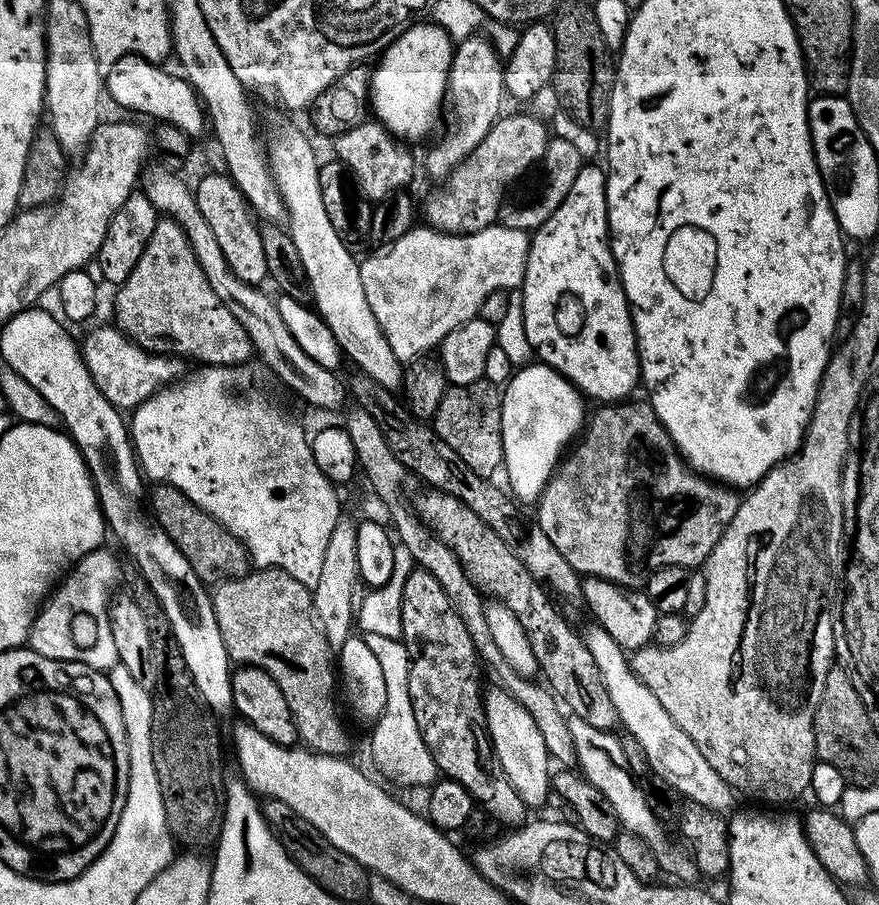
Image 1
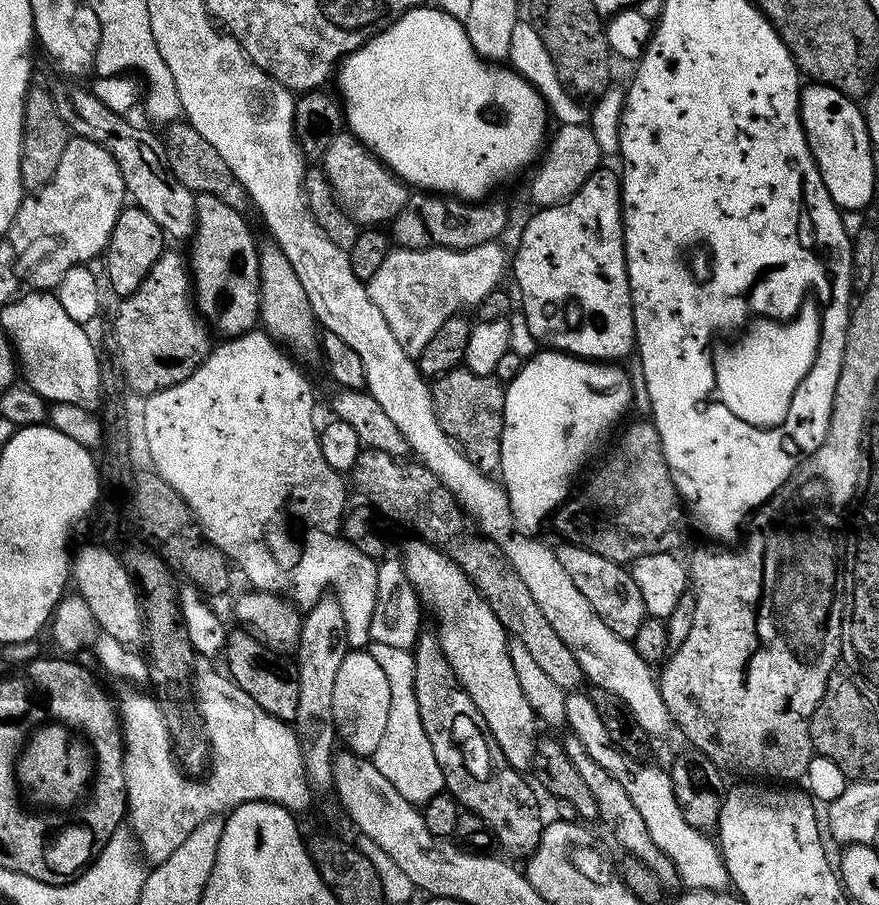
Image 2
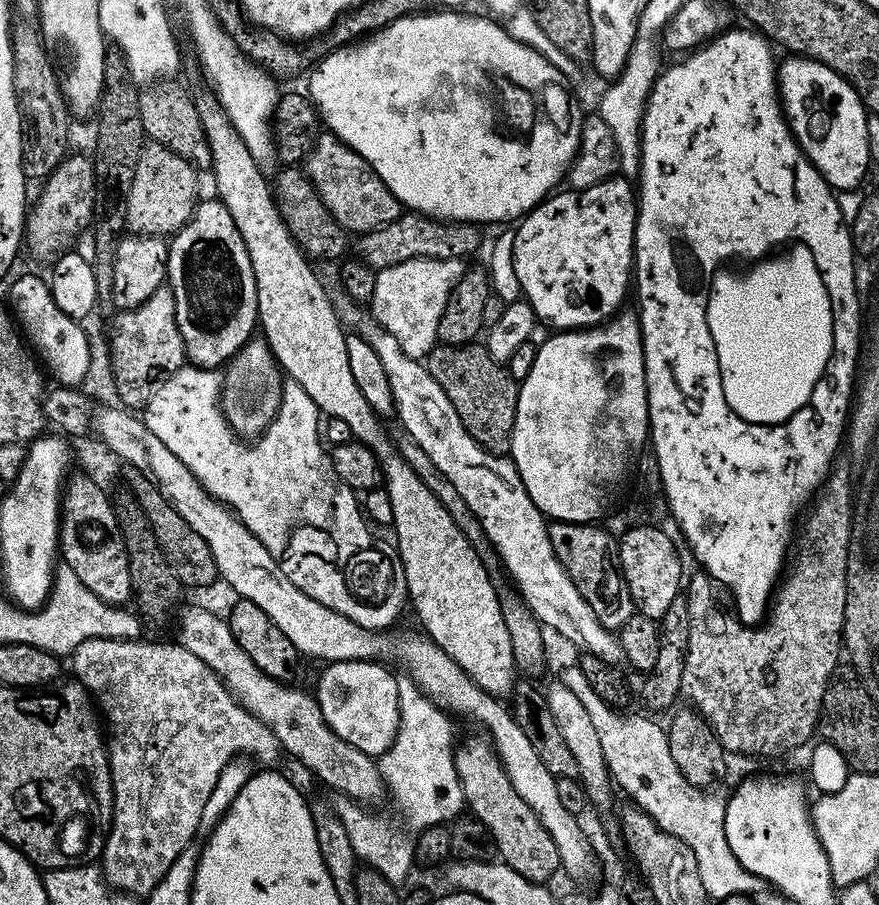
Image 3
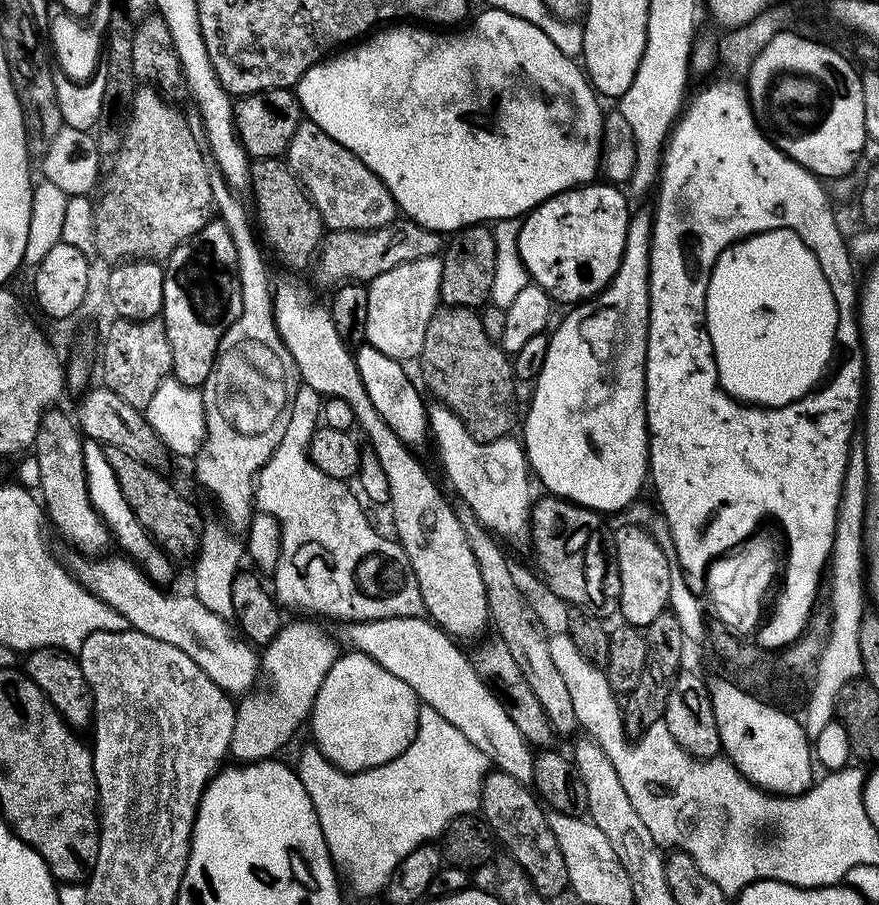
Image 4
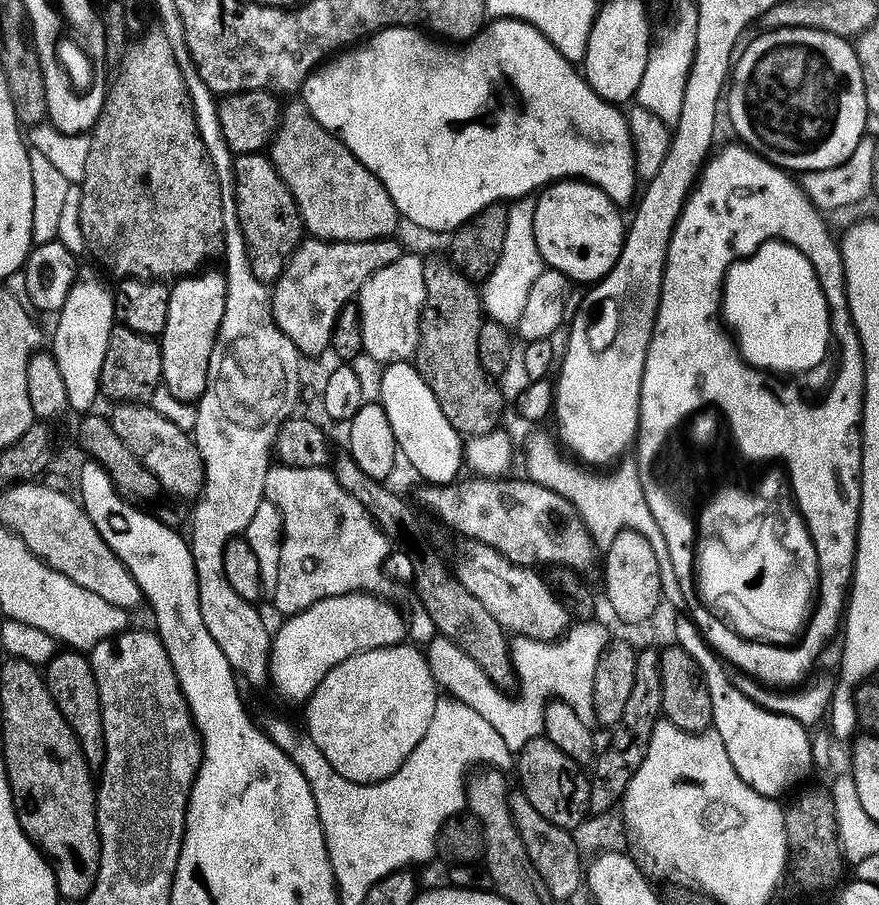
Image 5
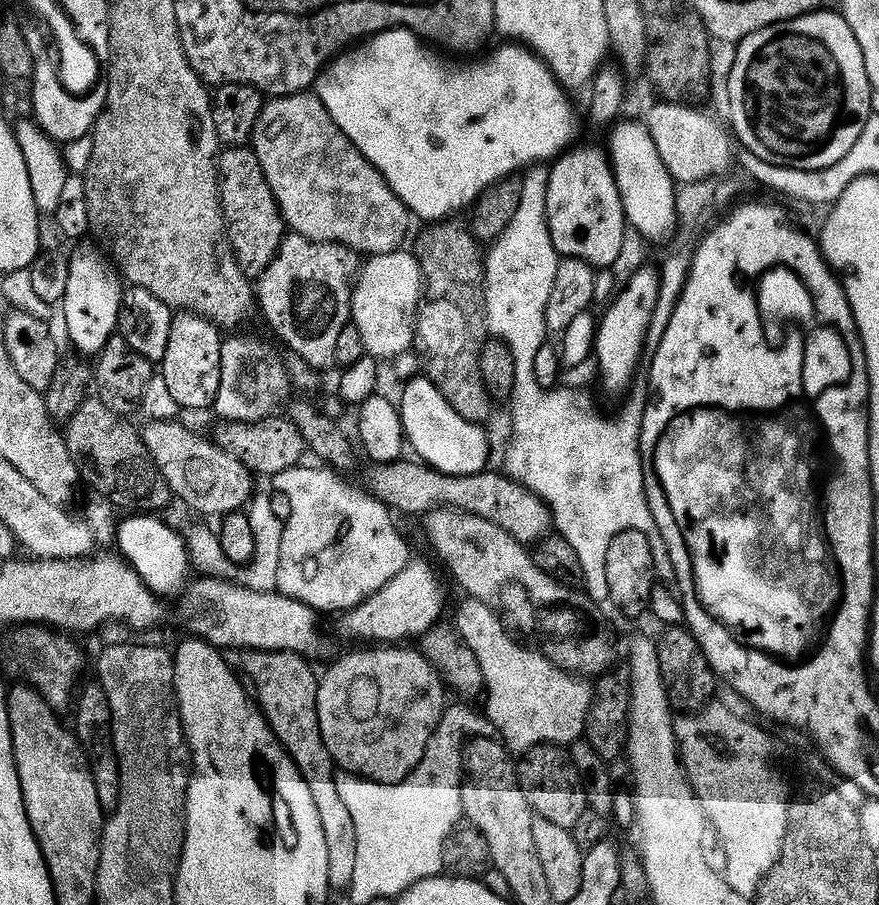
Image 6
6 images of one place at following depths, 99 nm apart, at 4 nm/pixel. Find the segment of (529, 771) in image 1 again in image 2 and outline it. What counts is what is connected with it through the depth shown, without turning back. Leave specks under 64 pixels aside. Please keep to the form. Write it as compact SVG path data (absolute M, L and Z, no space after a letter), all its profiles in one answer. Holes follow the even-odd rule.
M416 539L420 540L412 540L405 546L403 564L419 599L436 611L434 635L440 641L442 654L446 654L446 662L450 662L466 694L470 694L470 702L478 706L478 714L486 718L486 726L502 754L506 754L506 762L521 774L527 773L527 768L529 771L533 767L536 758L538 721L514 674L508 632L486 598L482 598L480 591L448 553L427 539Z

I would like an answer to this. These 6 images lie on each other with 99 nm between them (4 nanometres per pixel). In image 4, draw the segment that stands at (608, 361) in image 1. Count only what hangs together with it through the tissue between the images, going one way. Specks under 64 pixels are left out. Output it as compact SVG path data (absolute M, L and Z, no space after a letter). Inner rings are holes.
M593 182L583 186L577 186L575 188L568 189L567 192L560 192L557 196L552 196L548 200L542 201L537 208L532 209L523 217L520 225L520 233L518 234L518 254L522 258L524 263L524 269L529 274L531 283L537 284L542 290L546 290L546 294L552 297L553 301L564 303L564 306L575 306L583 304L584 301L592 299L597 296L601 290L608 285L614 278L614 274L618 270L618 266L622 262L622 254L624 253L624 247L626 246L626 230L628 229L628 218L630 215L629 197L625 195L615 183L611 182Z

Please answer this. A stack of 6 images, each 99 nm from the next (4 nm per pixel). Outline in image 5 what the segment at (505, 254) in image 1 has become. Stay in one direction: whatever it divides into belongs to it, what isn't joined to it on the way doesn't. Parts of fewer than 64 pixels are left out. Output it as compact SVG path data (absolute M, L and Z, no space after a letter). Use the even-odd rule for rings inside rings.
M401 254L398 262L382 266L360 288L358 307L362 322L364 352L387 366L400 361L411 361L420 345L420 317L424 315L426 298L426 264L416 256Z

